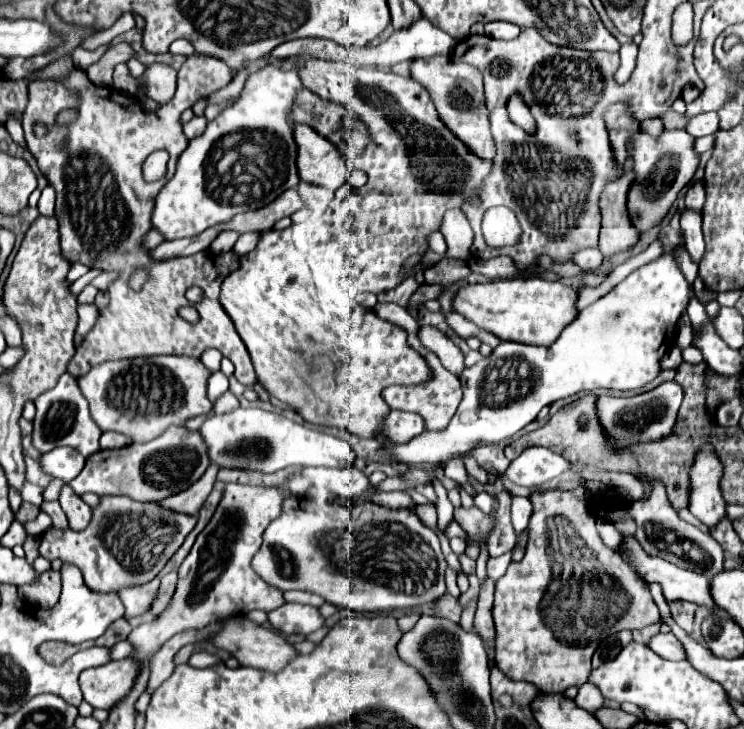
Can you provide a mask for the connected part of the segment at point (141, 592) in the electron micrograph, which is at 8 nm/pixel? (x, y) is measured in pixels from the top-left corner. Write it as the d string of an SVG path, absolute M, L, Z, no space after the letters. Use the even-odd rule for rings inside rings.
M153 578L147 584L123 588L123 592L117 592L117 596L121 598L127 616L139 616L139 614L147 612L147 608L151 606L157 590L159 590L159 578Z

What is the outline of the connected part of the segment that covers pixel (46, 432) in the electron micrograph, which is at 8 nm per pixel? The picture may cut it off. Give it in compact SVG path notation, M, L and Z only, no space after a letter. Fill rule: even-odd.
M63 374L53 390L41 394L35 400L35 406L37 406L37 416L35 416L35 422L33 422L33 426L35 426L33 428L33 446L37 450L49 452L57 446L71 446L71 448L77 448L85 458L89 458L91 454L95 454L99 450L101 430L91 420L87 400L79 392L77 380L73 376ZM57 432L59 432L59 440L57 440Z

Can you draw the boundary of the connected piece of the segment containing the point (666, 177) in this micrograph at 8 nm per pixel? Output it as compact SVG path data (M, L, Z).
M663 130L661 136L651 136L645 132L637 132L631 136L631 152L635 184L631 192L627 192L627 212L631 216L631 224L645 232L657 226L677 200L681 188L691 182L697 166L699 154L695 152L695 138L685 130Z

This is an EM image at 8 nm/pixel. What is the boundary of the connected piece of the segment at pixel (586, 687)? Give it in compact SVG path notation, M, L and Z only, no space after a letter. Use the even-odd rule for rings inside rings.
M585 682L585 684L579 688L579 694L577 694L575 702L577 702L581 708L593 712L593 710L597 710L597 708L603 706L603 696L601 696L601 692L595 688L595 684Z

